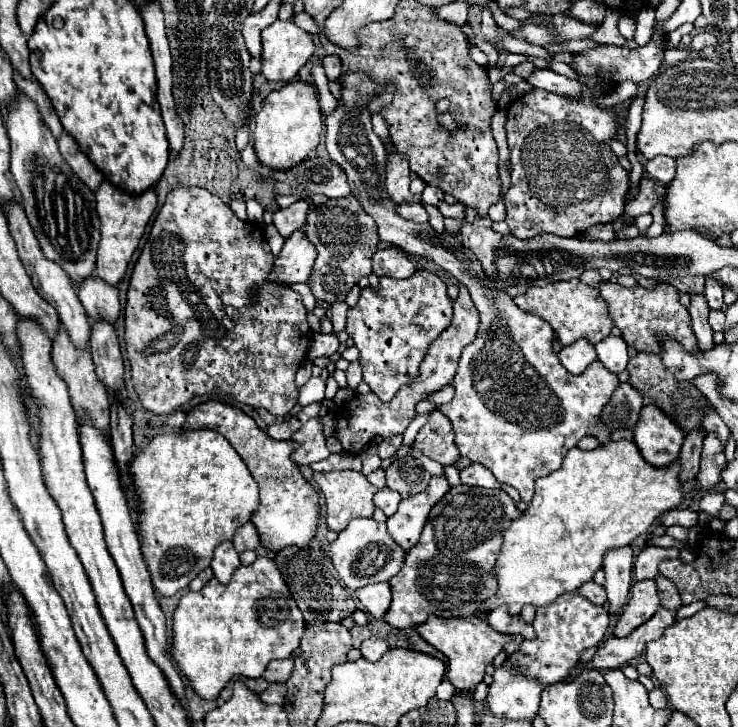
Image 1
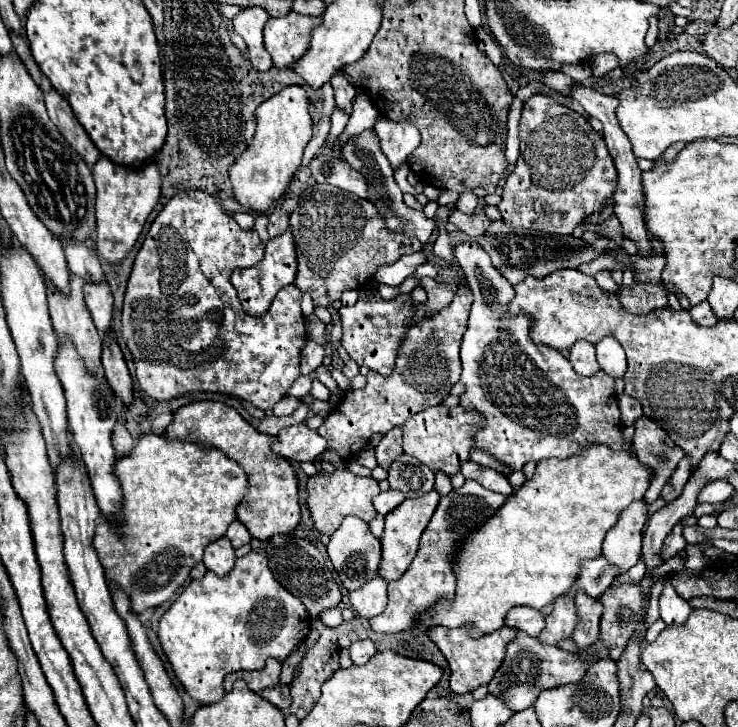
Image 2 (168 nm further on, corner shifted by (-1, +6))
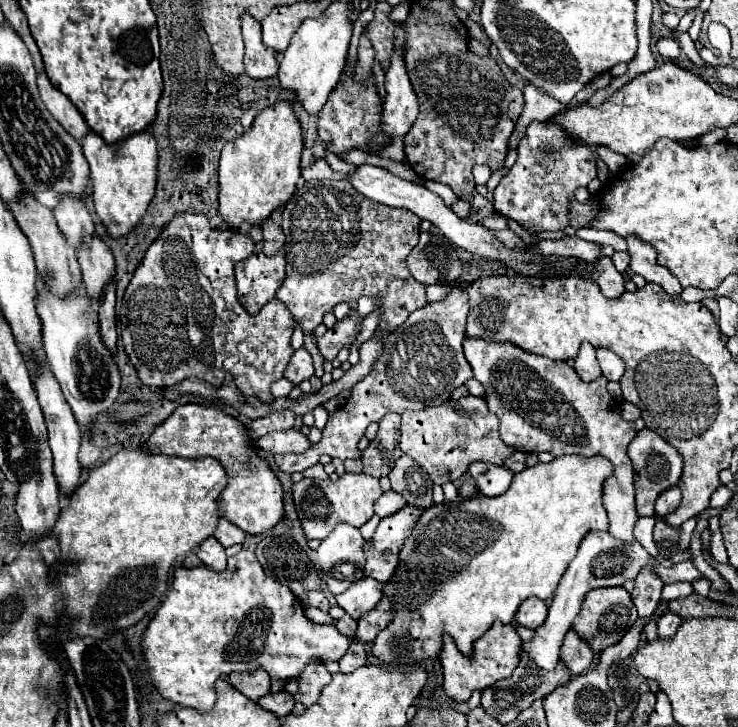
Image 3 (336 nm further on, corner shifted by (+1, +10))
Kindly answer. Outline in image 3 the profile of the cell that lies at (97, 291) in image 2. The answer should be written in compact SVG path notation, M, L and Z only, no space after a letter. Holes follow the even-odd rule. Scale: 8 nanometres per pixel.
M95 233L93 241L89 245L81 245L81 249L77 249L77 259L79 259L81 271L83 271L85 289L97 301L103 287L115 275L113 253Z

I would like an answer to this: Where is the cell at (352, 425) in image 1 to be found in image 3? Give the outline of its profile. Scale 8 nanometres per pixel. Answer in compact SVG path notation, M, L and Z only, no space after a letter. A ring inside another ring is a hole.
M461 289L451 291L439 303L429 303L427 307L413 311L407 321L383 341L383 351L389 351L389 373L385 357L379 357L373 363L371 373L351 389L351 399L347 401L347 405L329 415L321 441L315 443L309 451L295 457L277 455L275 463L279 465L279 469L285 473L305 471L307 467L313 467L323 453L339 459L359 459L361 451L357 449L357 443L369 423L381 421L385 413L427 409L449 401L451 393L473 377L471 365L463 355L467 311L467 293Z

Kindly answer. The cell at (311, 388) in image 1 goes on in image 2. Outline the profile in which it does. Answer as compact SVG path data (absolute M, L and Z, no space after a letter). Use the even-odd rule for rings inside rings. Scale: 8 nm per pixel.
M301 375L301 377L291 385L291 389L287 391L287 395L293 395L293 397L301 399L301 397L309 395L309 391L311 391L311 379L309 379L307 375Z

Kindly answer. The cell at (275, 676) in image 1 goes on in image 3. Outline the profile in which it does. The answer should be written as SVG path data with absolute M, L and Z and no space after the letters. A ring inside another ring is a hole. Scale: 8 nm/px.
M263 669L257 671L245 671L245 673L231 673L227 677L223 677L227 683L231 683L237 691L241 691L245 697L249 697L251 701L257 701L259 697L269 693L269 685L271 679Z

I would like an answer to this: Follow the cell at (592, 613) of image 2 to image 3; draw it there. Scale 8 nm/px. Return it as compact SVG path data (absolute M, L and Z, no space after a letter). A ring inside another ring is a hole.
M569 631L563 639L561 661L567 665L571 675L581 675L591 667L593 651L575 631Z

